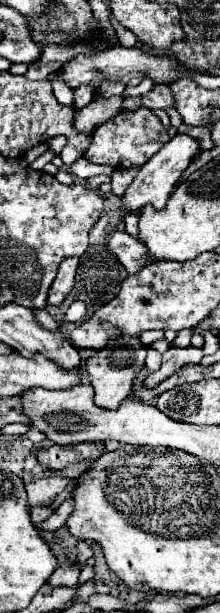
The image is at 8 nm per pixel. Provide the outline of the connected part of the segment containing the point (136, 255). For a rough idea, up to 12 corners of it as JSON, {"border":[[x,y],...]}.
{"border":[[114,229],[106,241],[128,273],[152,263],[146,247]]}

